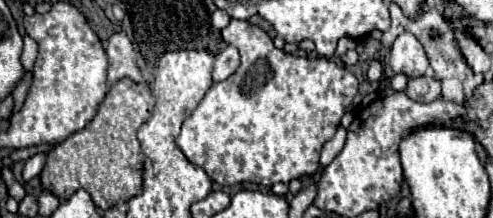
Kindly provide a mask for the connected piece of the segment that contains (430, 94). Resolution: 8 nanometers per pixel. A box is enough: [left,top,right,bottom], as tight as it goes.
[406,76,440,102]

